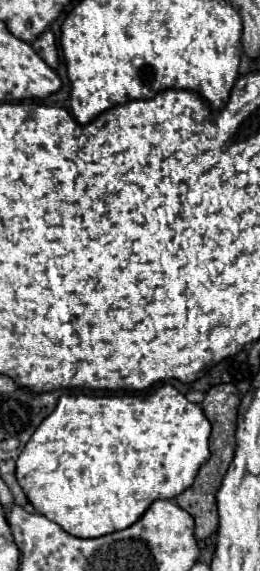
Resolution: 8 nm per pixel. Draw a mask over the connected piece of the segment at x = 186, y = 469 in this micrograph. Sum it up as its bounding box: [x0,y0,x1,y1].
[17,384,211,538]

